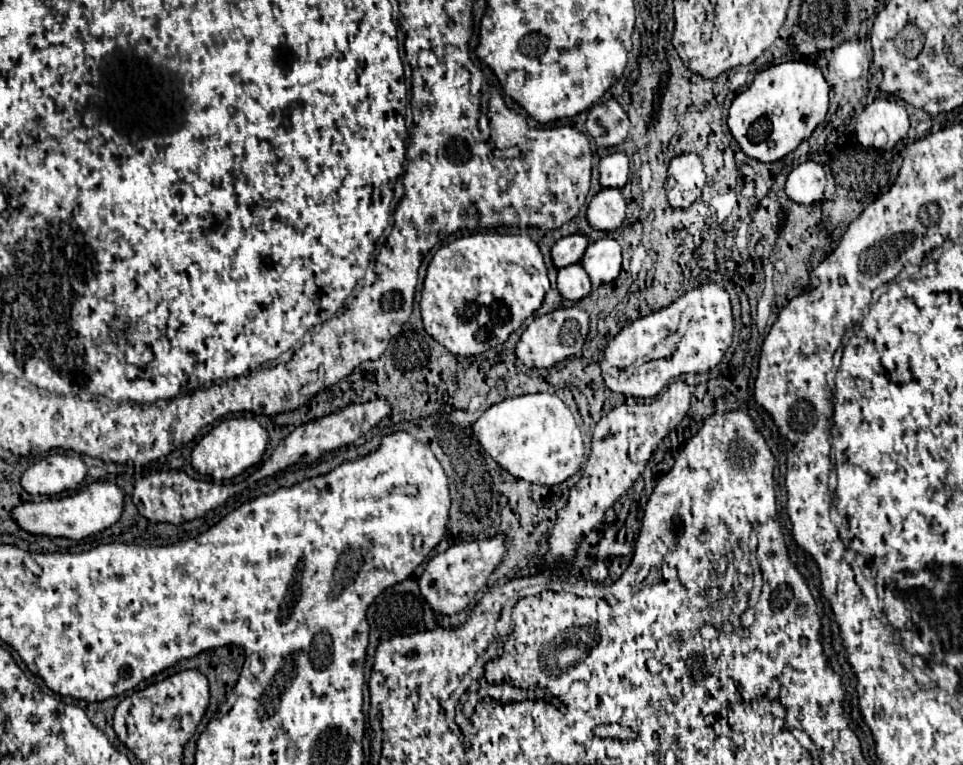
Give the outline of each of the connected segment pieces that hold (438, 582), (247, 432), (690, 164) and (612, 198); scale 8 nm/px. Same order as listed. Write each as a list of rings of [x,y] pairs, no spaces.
[[[495,534],[491,538],[461,542],[445,550],[443,554],[435,554],[427,568],[419,578],[419,590],[427,604],[439,614],[457,614],[469,606],[477,590],[481,590],[489,578],[489,574],[503,562],[507,556],[507,534]]]
[[[227,418],[199,440],[199,444],[191,452],[191,466],[203,476],[211,476],[215,480],[229,480],[233,476],[239,476],[253,464],[257,464],[267,448],[267,442],[269,442],[269,436],[257,420]]]
[[[681,154],[671,160],[665,180],[667,204],[671,208],[689,208],[701,198],[703,186],[705,172],[697,154]]]
[[[605,188],[593,196],[587,208],[587,220],[595,230],[615,230],[625,220],[625,200],[619,190]]]

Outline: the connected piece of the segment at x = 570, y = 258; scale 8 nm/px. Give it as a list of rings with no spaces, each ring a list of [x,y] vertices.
[[[571,234],[571,236],[559,238],[551,250],[555,268],[565,268],[565,266],[577,264],[581,260],[587,244],[589,244],[587,236],[581,236],[581,234]]]

